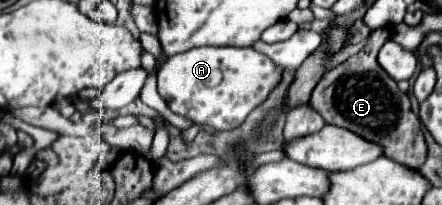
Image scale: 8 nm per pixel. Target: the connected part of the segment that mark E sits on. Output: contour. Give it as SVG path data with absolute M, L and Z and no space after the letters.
M388 27L374 29L370 33L370 41L366 47L352 55L342 65L324 73L318 85L312 91L310 105L324 117L326 123L350 129L356 135L372 141L374 145L382 145L384 157L406 165L408 169L418 171L426 161L426 141L422 133L422 123L418 115L412 111L410 97L402 93L396 81L386 75L386 71L378 65L380 47L392 37Z

